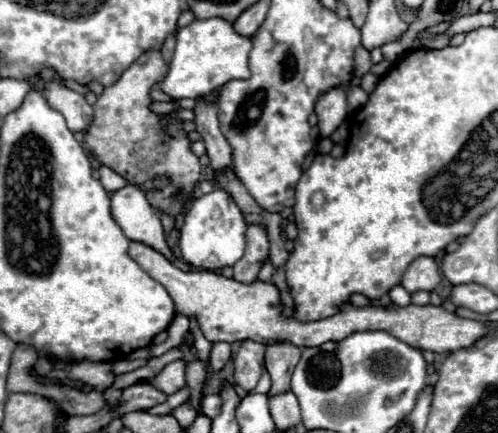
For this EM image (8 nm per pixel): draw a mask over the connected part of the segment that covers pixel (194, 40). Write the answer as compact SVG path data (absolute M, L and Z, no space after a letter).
M196 19L190 25L178 29L176 49L168 65L168 73L158 87L174 101L192 97L198 99L208 91L220 89L232 79L248 79L248 53L252 49L252 39L240 39L232 31L232 23L224 19Z

